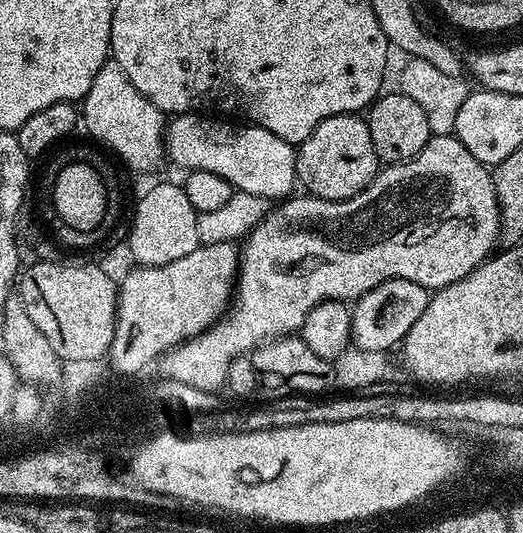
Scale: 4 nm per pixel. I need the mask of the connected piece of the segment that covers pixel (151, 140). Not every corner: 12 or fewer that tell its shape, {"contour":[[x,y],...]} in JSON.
{"contour":[[107,61],[83,127],[133,171],[166,158],[166,116]]}

